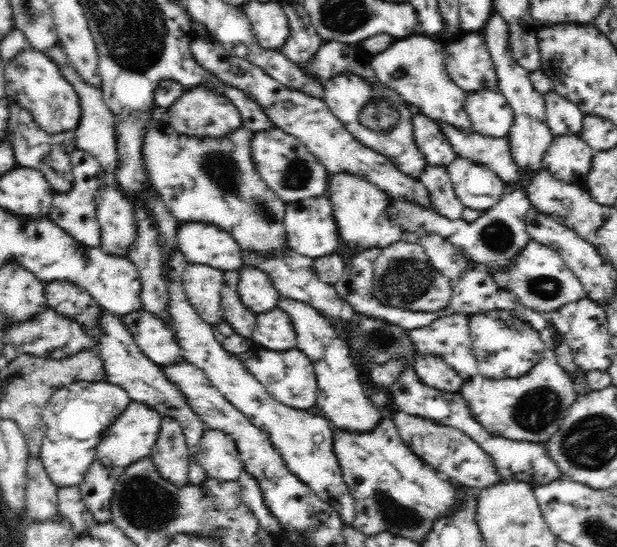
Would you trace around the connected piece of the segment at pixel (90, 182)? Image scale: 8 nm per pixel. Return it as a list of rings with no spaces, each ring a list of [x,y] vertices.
[[[76,148],[71,153],[72,171],[75,175],[74,189],[68,193],[58,195],[52,199],[52,209],[48,219],[60,226],[70,237],[85,247],[99,247],[101,230],[98,222],[98,204],[96,204],[96,191],[104,189],[106,171],[96,161],[96,158],[87,151]]]

